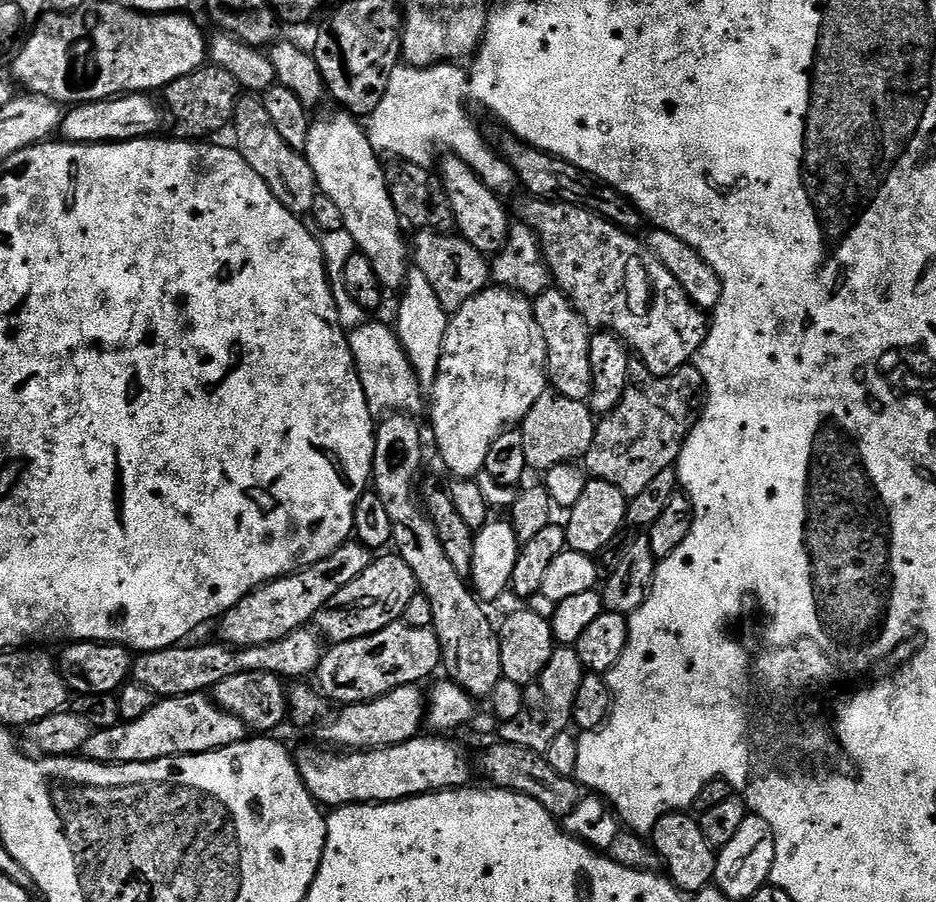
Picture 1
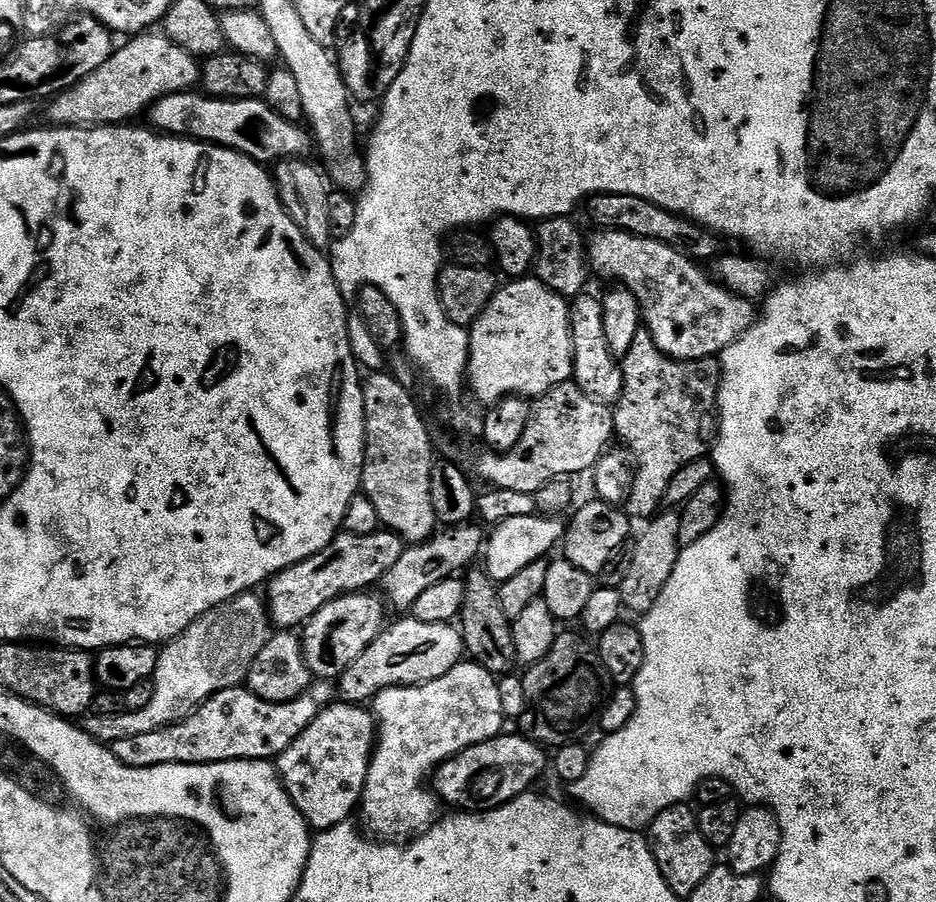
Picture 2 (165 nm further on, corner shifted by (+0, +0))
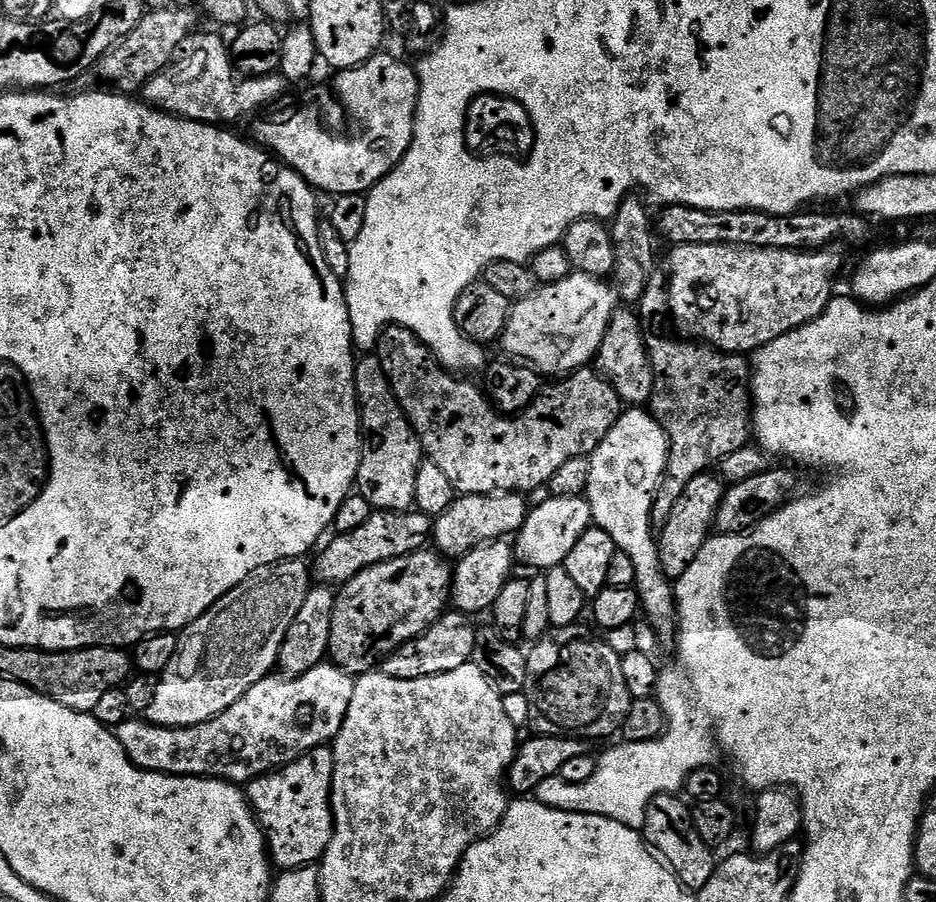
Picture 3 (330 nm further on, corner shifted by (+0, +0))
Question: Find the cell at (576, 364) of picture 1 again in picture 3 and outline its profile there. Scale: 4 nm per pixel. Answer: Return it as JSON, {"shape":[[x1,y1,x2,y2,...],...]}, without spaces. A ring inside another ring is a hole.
{"shape":[[617,307,616,313,610,318,606,338,602,338,602,346,596,351,594,364,600,375,611,382,618,398,625,405,644,406,651,401,654,374,652,360,648,357,646,330,640,324,639,315,631,307]]}

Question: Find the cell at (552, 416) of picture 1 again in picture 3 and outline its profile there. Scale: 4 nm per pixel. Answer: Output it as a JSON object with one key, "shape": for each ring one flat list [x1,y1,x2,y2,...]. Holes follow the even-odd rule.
{"shape":[[393,324,380,334,374,355,382,362,382,370,398,398,406,418,420,436,424,455,433,460,446,473,446,478,462,496,470,494,494,494,495,492,519,492,529,494,535,488,543,489,570,458,588,456,610,434,614,422,618,422,622,401,614,386,600,375,595,367,576,369,567,378,541,387,540,395,529,408,512,415,498,414,489,402,485,389,471,384,471,379,457,378,440,365,435,354,417,338,411,330]]}

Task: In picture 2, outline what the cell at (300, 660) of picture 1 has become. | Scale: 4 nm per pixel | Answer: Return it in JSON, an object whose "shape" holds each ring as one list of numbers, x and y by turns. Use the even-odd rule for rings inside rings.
{"shape":[[361,590,334,598,334,602,326,602,326,606,322,606,322,610,318,610,318,614,311,616,303,625,304,657,313,677,324,682,339,681,340,675,356,661,358,654,362,654,362,650,366,650,366,646,370,646,370,642,374,642,374,638,384,631,386,600,383,595,375,596,374,593,372,590]]}

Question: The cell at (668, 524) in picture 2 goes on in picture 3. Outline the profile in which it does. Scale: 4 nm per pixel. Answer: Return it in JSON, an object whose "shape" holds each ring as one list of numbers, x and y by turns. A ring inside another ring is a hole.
{"shape":[[705,474,696,476,694,482,690,482,690,486,682,490,682,498,678,506,674,506,674,514,670,514,670,522,666,522,666,526,658,533,662,570,669,581,680,580,682,574,690,570,690,562,698,558,702,546,713,535,718,506,724,497,725,487,725,481,719,475]]}

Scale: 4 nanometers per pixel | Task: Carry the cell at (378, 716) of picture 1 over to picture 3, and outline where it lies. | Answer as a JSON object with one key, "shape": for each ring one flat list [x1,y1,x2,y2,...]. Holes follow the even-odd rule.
{"shape":[[325,746,322,748,315,748,310,750,304,756,299,756,294,762,283,765,279,770,273,770,265,775,257,776,255,780,249,780,246,785,246,795,248,803,252,806,252,811,256,813,261,828,267,830,266,839,268,842,268,850,270,859,277,869,291,870,294,868,306,868,315,865,317,862,323,860,324,851,330,846,330,838,334,830,334,822,332,821,332,779,334,778,334,758,332,757,331,747]]}

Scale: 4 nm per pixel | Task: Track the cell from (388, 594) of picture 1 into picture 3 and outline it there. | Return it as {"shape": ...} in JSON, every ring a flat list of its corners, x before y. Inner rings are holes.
{"shape":[[495,492,494,494,457,495,448,512,435,517,434,548,448,558,459,558,478,546,492,540,515,537,526,522,530,511,525,497,519,492]]}

